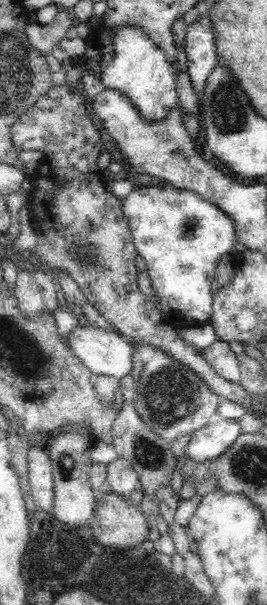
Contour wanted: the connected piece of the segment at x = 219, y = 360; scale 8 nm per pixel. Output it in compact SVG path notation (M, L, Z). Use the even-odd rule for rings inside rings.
M216 340L212 345L204 347L199 353L204 356L214 371L228 381L240 384L240 364L234 352L230 350L229 343Z

